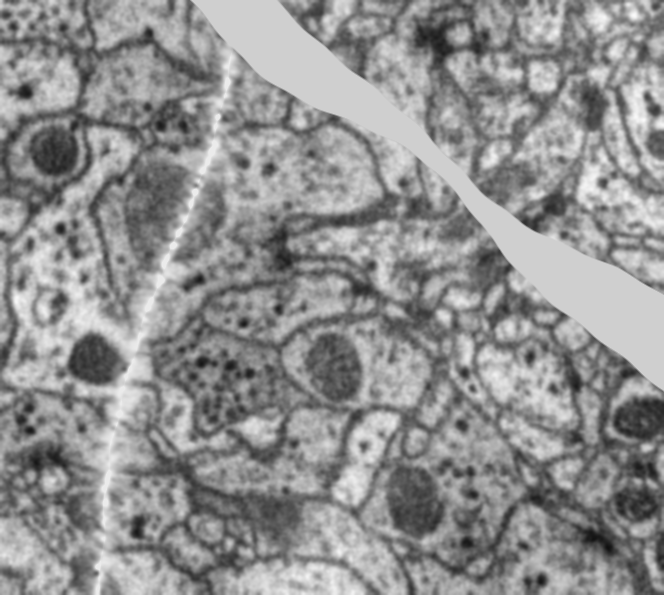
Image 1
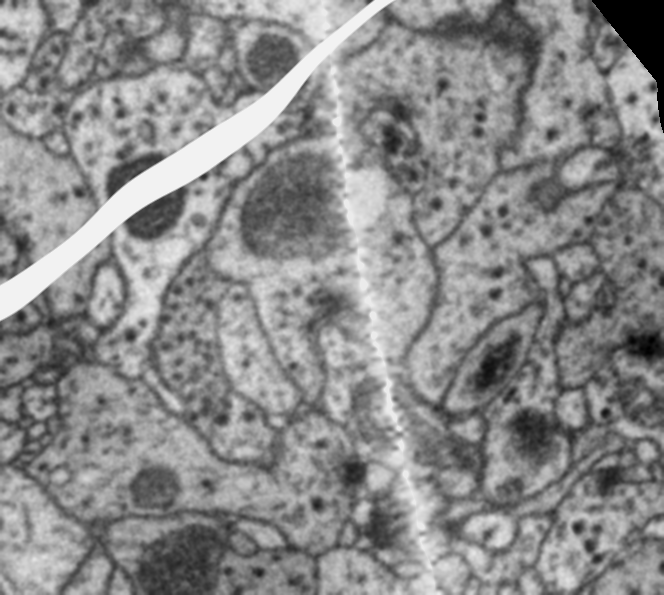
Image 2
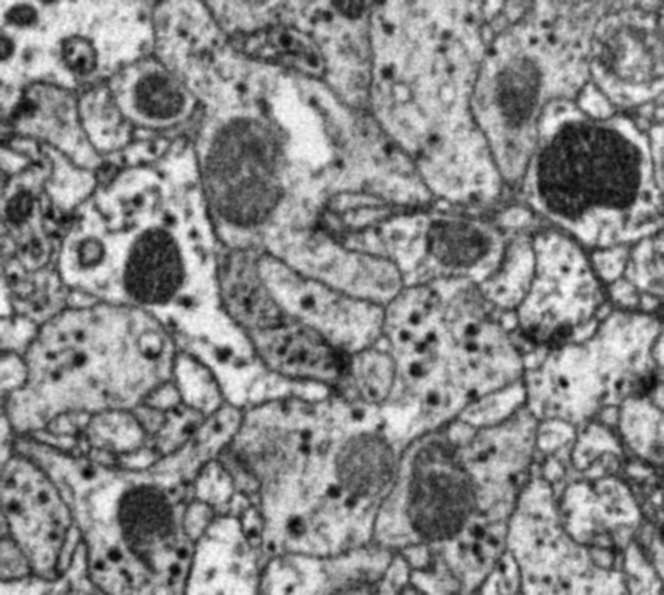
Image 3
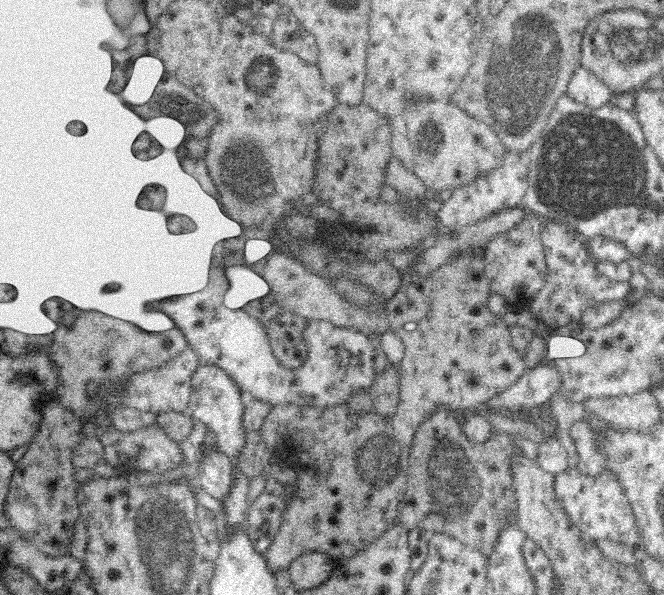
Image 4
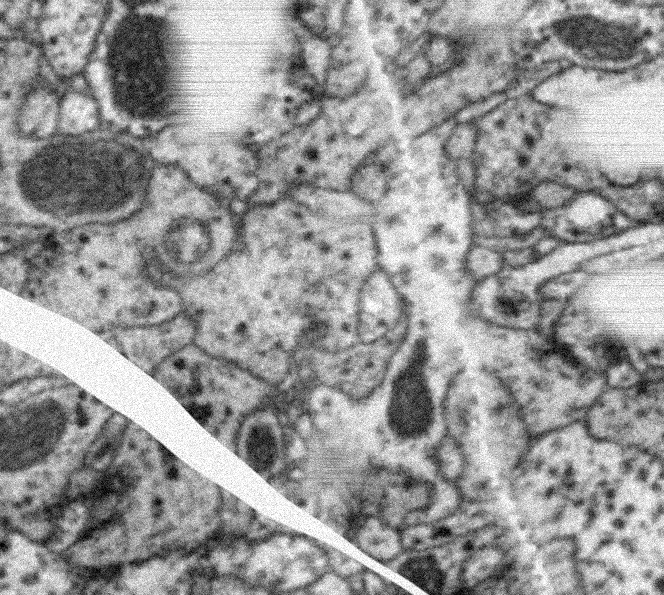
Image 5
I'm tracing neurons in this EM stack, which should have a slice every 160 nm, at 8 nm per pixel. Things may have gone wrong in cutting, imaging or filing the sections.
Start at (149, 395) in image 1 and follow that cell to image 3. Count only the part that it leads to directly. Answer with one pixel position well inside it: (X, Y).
(198, 389)

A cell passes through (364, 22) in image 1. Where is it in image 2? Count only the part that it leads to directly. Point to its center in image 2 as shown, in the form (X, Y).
(526, 452)

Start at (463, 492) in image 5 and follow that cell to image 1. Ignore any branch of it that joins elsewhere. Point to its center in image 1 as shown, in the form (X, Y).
(48, 430)

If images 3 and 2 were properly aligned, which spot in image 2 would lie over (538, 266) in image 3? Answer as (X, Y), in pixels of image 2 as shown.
(420, 478)

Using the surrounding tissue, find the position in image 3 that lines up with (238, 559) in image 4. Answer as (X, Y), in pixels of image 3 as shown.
(224, 555)

